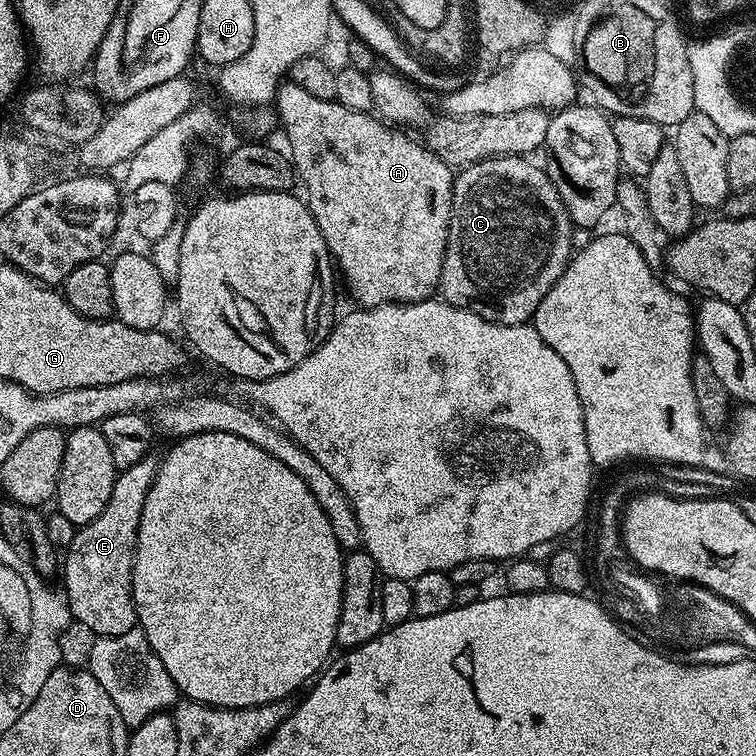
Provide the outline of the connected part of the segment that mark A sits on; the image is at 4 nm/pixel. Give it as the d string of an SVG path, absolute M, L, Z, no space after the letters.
M291 82L281 83L277 88L274 112L288 135L292 167L302 188L304 184L308 209L357 305L377 308L383 304L417 304L433 299L440 287L450 226L454 179L450 165L420 140L403 136L400 133L403 131L393 130L375 115L350 110L335 99L314 98L302 86Z

